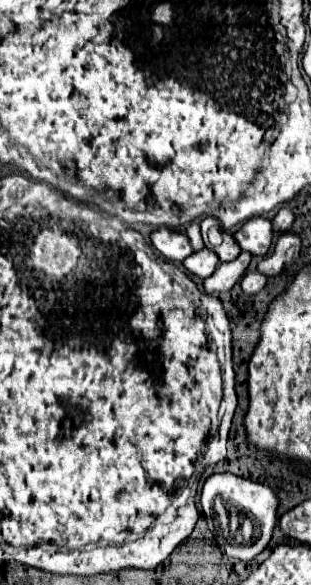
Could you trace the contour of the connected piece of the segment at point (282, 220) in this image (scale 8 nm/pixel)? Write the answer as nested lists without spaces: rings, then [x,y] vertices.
[[[283,207],[277,215],[275,215],[275,219],[273,219],[273,225],[275,225],[275,229],[277,231],[289,231],[291,229],[291,225],[293,225],[293,221],[295,221],[295,215],[293,215],[293,211],[289,209],[289,207]]]

